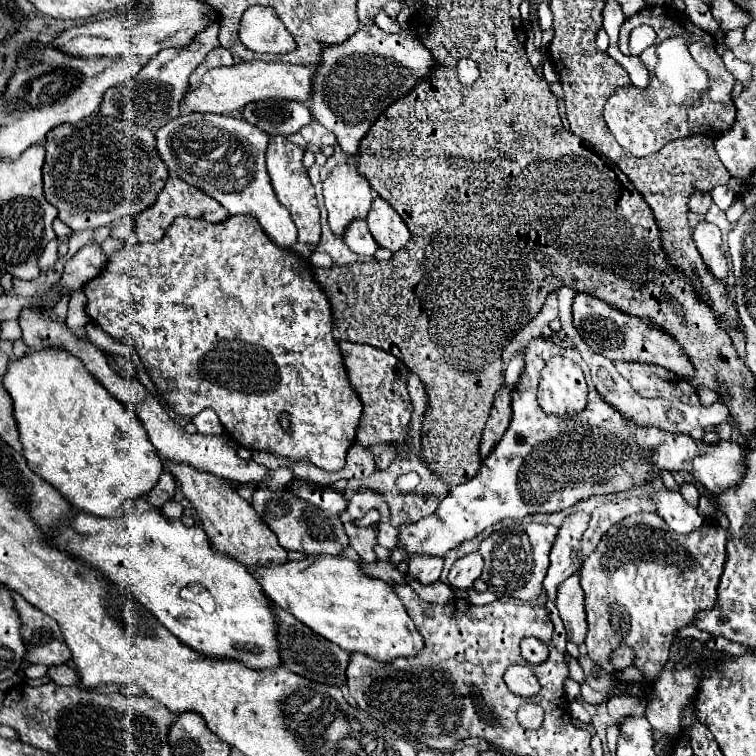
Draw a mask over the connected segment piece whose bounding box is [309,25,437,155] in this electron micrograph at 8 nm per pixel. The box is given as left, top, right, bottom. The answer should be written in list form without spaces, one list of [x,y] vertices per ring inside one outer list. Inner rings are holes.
[[[375,25],[359,29],[343,45],[333,45],[323,51],[323,59],[317,65],[311,113],[327,129],[331,129],[347,155],[355,155],[363,135],[371,129],[375,119],[397,99],[411,93],[411,87],[419,79],[431,75],[437,61],[423,47],[423,43],[403,29],[395,35],[381,31]]]

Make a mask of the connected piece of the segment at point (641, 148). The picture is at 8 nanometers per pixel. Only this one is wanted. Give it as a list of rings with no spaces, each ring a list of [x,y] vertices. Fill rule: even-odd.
[[[671,5],[643,7],[639,13],[635,13],[621,25],[619,43],[617,43],[619,51],[629,53],[629,33],[639,25],[651,25],[655,29],[657,33],[655,43],[667,43],[667,39],[687,39],[687,47],[691,47],[691,55],[695,55],[695,63],[699,63],[699,67],[703,67],[703,71],[711,75],[711,85],[707,85],[707,91],[703,91],[703,103],[663,103],[663,99],[659,99],[659,91],[655,91],[655,87],[651,85],[647,89],[639,89],[631,85],[631,87],[623,87],[615,91],[609,97],[603,115],[617,143],[625,151],[633,153],[635,157],[645,157],[649,153],[659,151],[665,143],[673,139],[683,139],[683,137],[697,135],[697,133],[703,133],[715,139],[723,131],[731,129],[731,125],[735,123],[735,105],[731,99],[735,79],[725,69],[723,59],[715,53],[713,35],[693,25],[685,13],[677,11]],[[647,95],[651,95],[651,99],[647,99]]]

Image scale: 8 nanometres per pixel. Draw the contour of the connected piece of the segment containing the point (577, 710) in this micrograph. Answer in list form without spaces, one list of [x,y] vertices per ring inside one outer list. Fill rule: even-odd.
[[[573,700],[569,703],[569,712],[573,718],[576,718],[587,724],[591,723],[590,715],[579,700]]]

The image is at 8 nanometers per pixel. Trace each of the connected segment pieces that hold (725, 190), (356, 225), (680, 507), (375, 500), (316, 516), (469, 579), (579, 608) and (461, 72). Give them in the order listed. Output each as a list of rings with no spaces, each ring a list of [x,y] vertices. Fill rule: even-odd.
[[[719,185],[715,189],[711,189],[711,197],[713,197],[713,203],[721,209],[721,211],[727,211],[733,201],[735,201],[735,193],[729,189],[729,185]]]
[[[365,219],[351,221],[351,229],[347,229],[343,233],[343,241],[357,255],[363,255],[363,257],[373,257],[375,255],[377,243],[375,243],[373,235],[369,233]]]
[[[657,489],[653,493],[653,503],[657,505],[657,513],[677,533],[691,533],[705,523],[703,517],[697,513],[697,509],[687,505],[685,499],[681,499],[679,491]]]
[[[359,487],[357,493],[351,497],[349,501],[349,509],[347,513],[353,517],[353,519],[361,519],[369,509],[377,509],[383,517],[389,517],[389,505],[383,497],[383,493],[379,491],[373,491],[369,487]]]
[[[257,489],[253,491],[253,503],[255,511],[259,517],[269,525],[269,529],[277,535],[279,545],[291,551],[301,551],[301,553],[329,553],[329,555],[341,555],[349,547],[349,539],[345,533],[343,523],[339,523],[339,515],[331,515],[329,511],[323,511],[315,507],[313,503],[307,503],[303,499],[293,497],[291,493],[283,491],[265,491]],[[309,509],[309,517],[307,517]],[[309,525],[309,531],[307,531]]]
[[[469,553],[457,559],[449,571],[449,585],[459,589],[469,589],[475,579],[479,579],[483,569],[483,557],[479,553]]]
[[[571,575],[557,587],[557,609],[561,615],[561,621],[567,629],[569,641],[575,645],[581,645],[587,635],[587,621],[585,621],[585,599],[583,599],[583,589],[579,585],[579,575]]]
[[[459,59],[457,61],[457,75],[463,87],[473,87],[473,83],[479,79],[479,67],[471,59]]]

